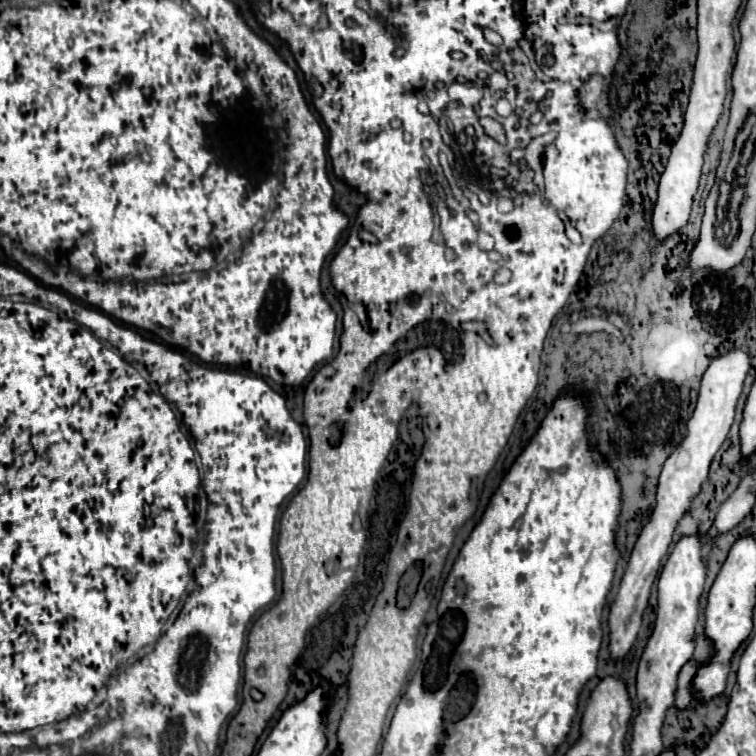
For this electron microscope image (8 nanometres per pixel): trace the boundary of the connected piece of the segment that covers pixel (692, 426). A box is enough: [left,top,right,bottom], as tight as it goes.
[608,347,752,663]

